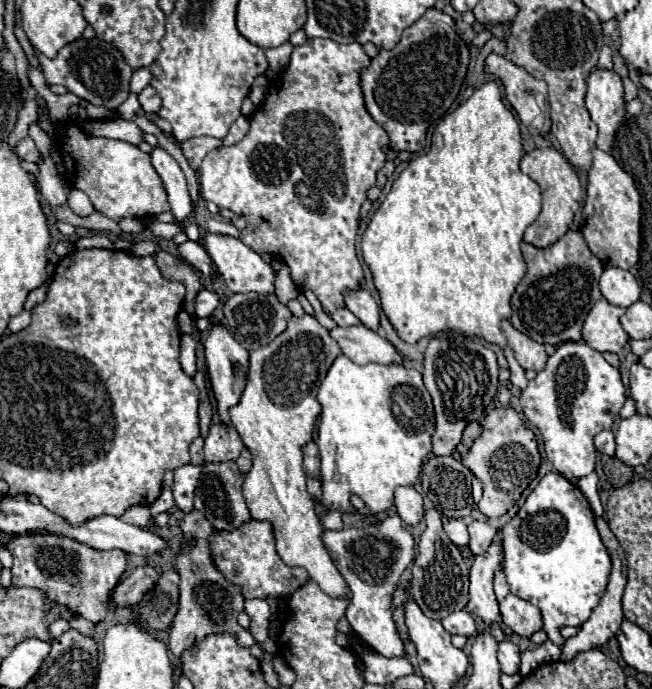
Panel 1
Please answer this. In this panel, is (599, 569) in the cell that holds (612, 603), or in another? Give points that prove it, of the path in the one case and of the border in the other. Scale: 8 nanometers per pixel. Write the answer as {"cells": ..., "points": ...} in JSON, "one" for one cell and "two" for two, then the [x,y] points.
{"cells":"two","points":[[580,626],[588,620],[592,610],[598,606],[603,593],[606,591],[607,581],[611,572],[611,558],[598,530]]}

